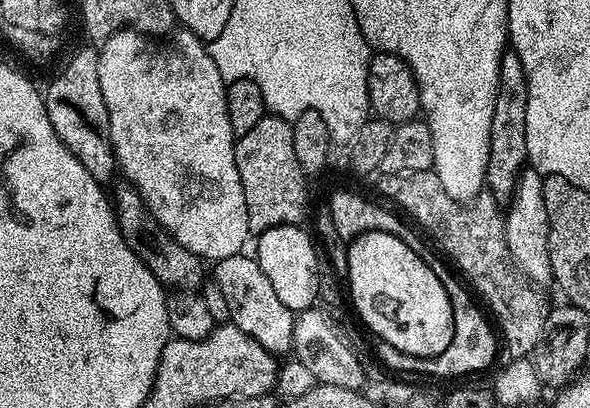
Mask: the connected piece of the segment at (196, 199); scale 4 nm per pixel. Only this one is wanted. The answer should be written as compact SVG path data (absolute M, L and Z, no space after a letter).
M124 29L113 33L108 39L102 40L98 52L97 77L101 81L101 97L105 97L105 109L109 109L109 137L115 150L115 161L121 175L123 171L122 178L137 189L137 193L143 198L143 204L147 206L151 216L177 242L185 245L185 249L189 249L189 253L199 256L204 261L218 261L240 254L246 248L243 246L247 243L247 235L249 236L251 226L245 209L245 189L241 189L241 177L235 160L237 137L233 133L233 125L229 125L227 84L224 83L221 73L217 73L217 65L213 65L213 57L207 51L204 40L197 38L192 31L186 29L176 30L166 41L156 41L139 31Z

